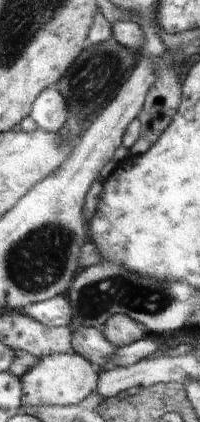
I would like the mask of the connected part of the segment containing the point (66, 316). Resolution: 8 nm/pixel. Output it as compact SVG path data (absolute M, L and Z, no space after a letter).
M67 294L39 301L19 310L19 312L33 317L41 324L52 327L71 327L74 315Z

